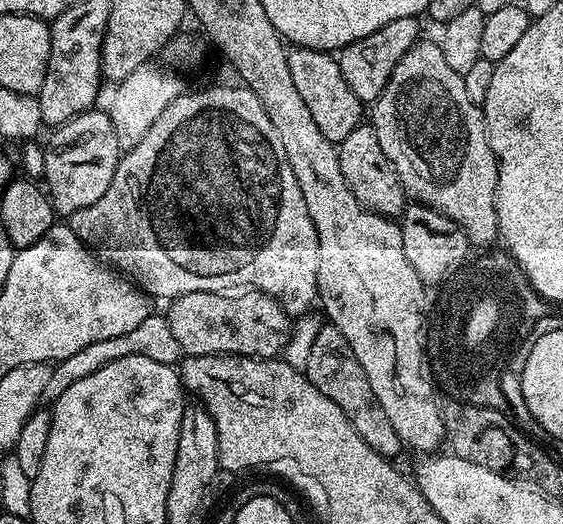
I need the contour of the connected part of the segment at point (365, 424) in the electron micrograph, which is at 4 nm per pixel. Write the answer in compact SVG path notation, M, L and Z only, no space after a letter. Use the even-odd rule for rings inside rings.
M331 324L320 327L303 373L311 380L311 384L315 384L315 388L319 388L319 392L323 392L323 396L327 396L327 400L339 404L339 408L348 416L349 423L361 433L361 439L369 443L378 454L394 456L393 454L403 450L401 437L397 435L395 428L388 424L373 426L375 399L371 392L371 384L367 380L367 372L363 372L359 360L355 360L355 352L351 352L339 328Z

